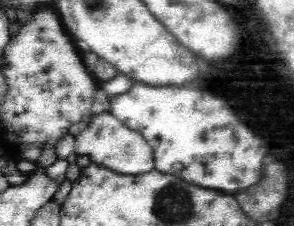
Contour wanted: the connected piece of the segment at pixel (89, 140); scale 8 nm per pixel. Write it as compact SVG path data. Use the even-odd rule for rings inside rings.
M111 113L92 115L91 123L75 137L75 155L87 155L96 164L105 166L121 175L141 175L155 170L151 145L141 135L129 130Z

